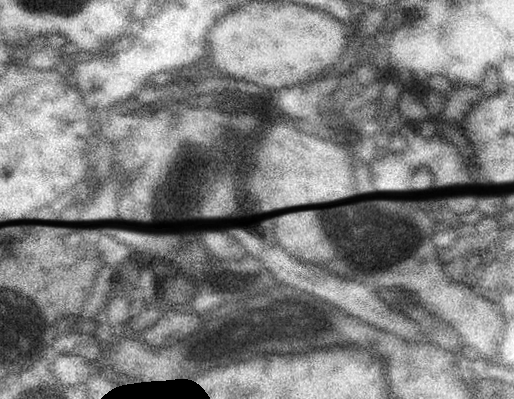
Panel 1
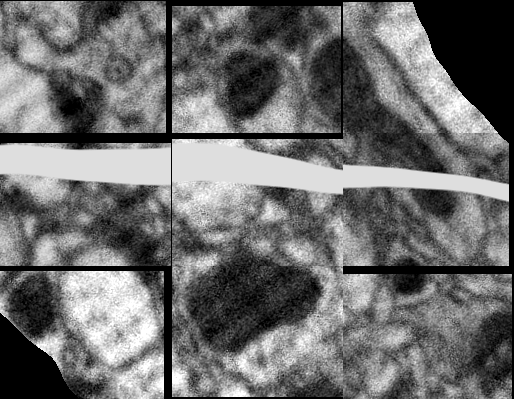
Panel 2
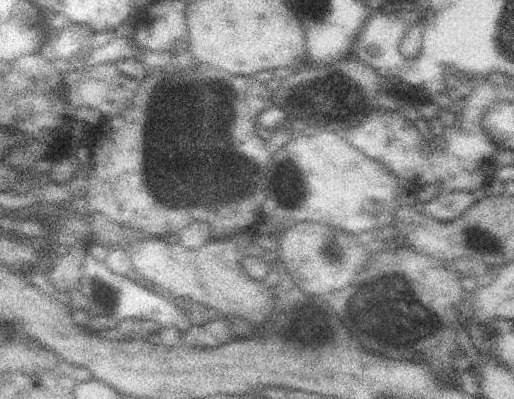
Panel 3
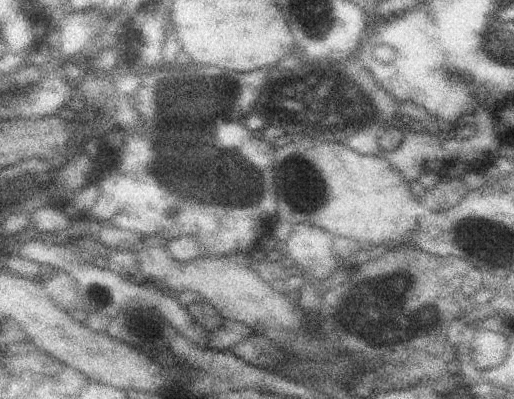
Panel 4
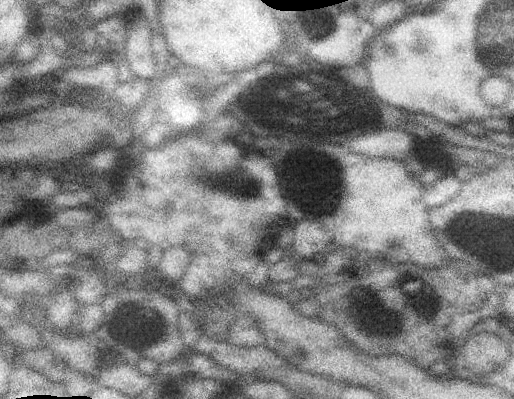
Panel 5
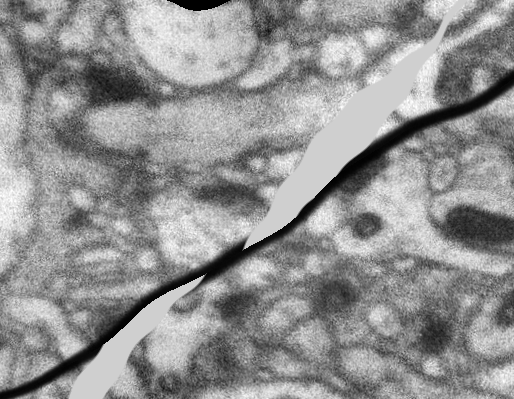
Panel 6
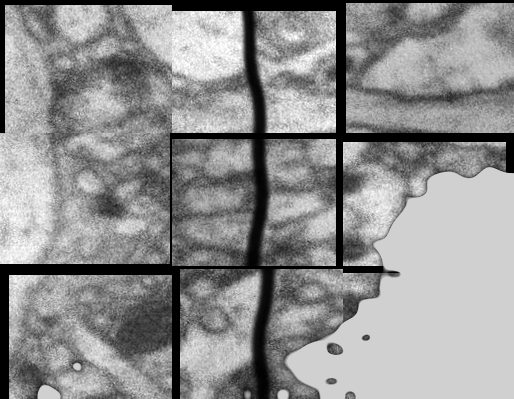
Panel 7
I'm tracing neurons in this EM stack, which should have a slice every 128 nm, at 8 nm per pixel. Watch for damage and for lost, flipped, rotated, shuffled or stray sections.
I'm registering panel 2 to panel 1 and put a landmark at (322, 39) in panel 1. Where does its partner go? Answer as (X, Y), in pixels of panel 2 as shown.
(76, 254)

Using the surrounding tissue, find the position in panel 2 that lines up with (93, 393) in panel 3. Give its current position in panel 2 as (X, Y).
(502, 247)

